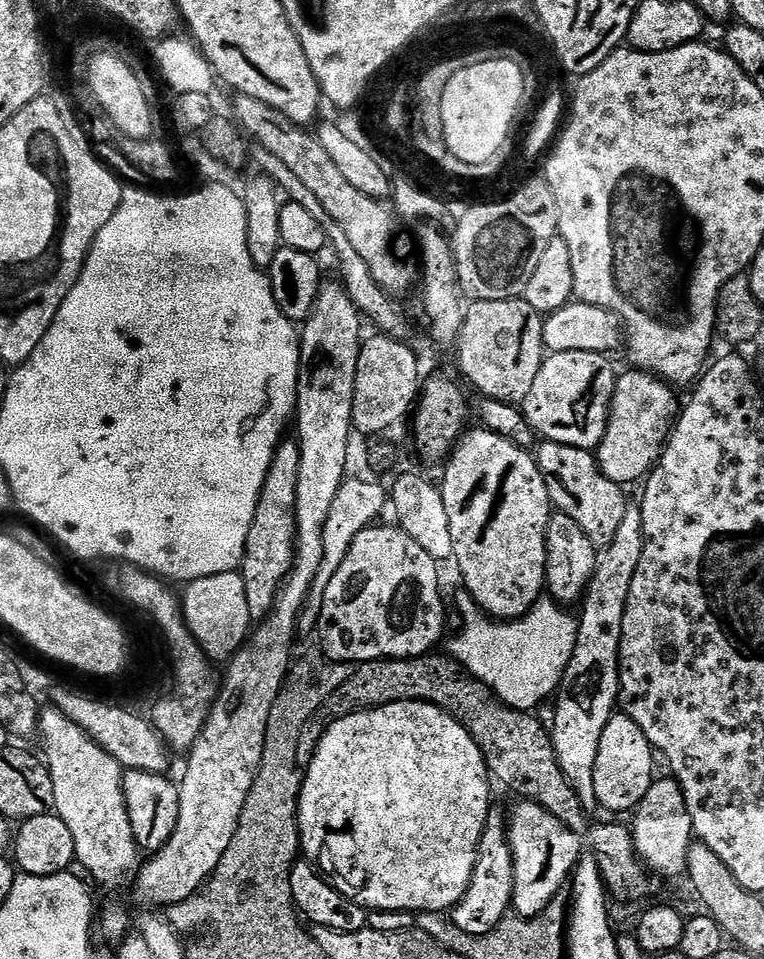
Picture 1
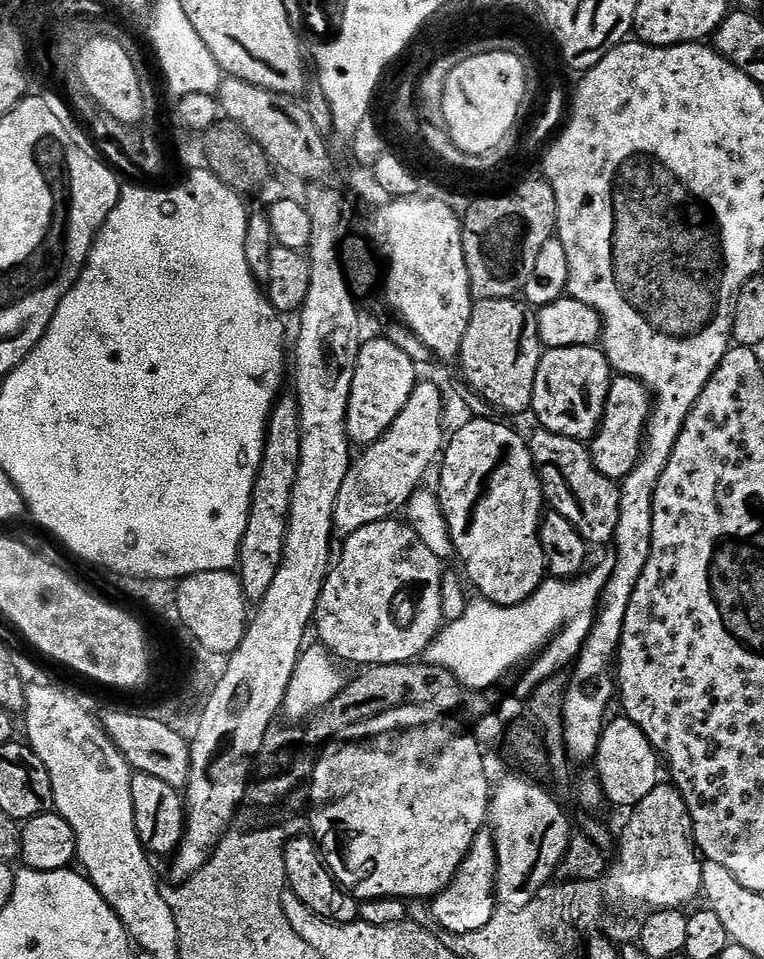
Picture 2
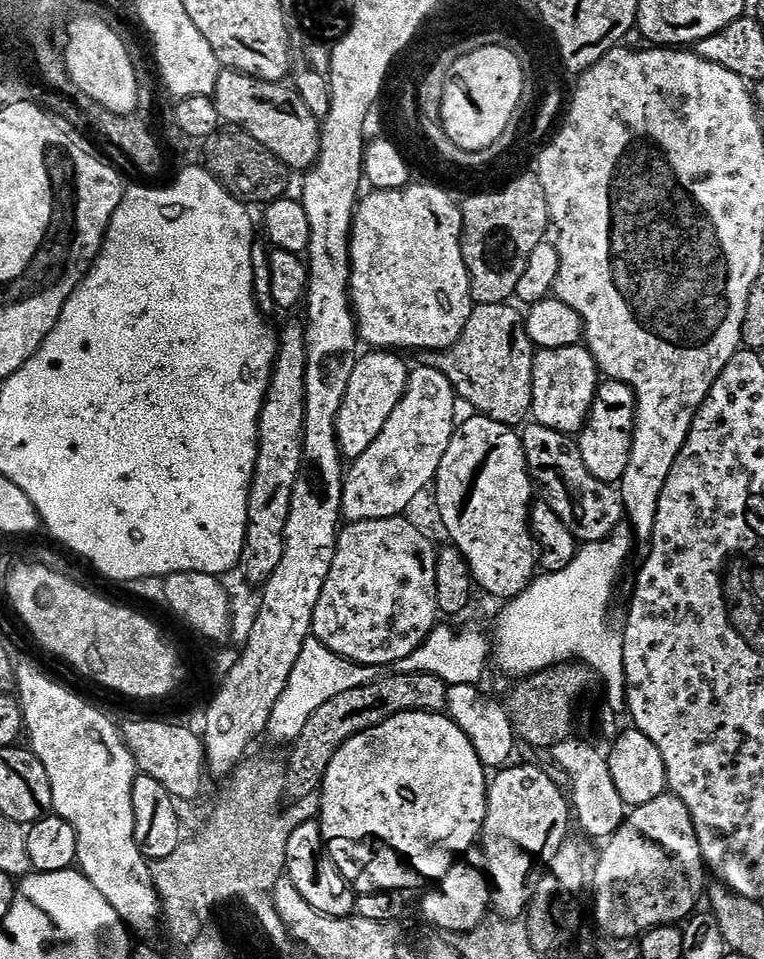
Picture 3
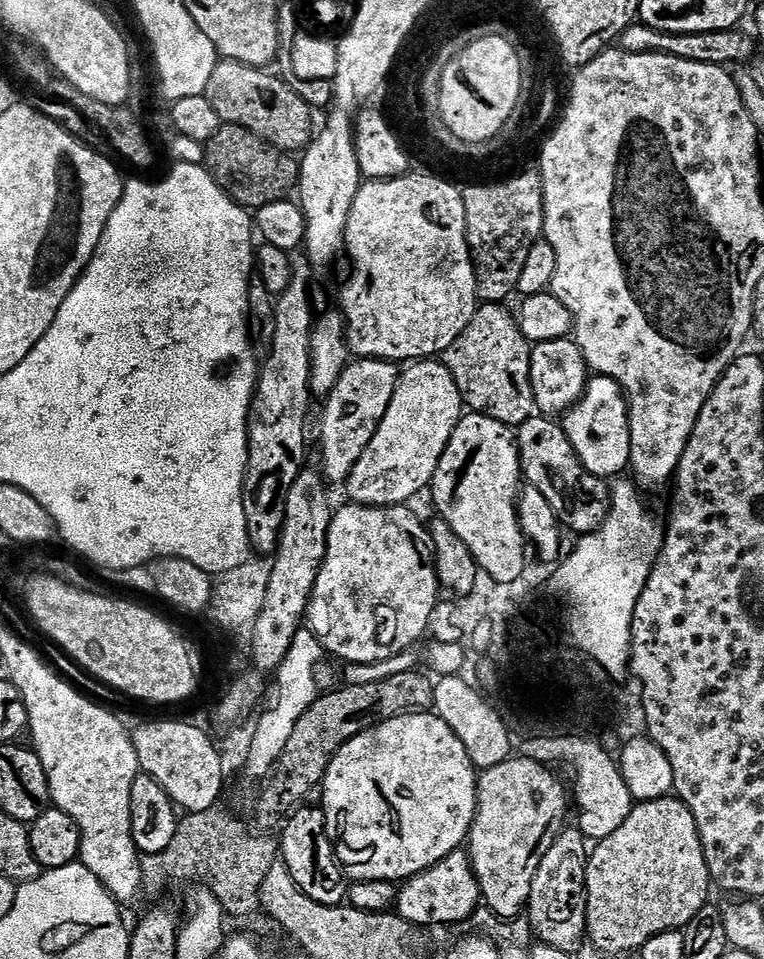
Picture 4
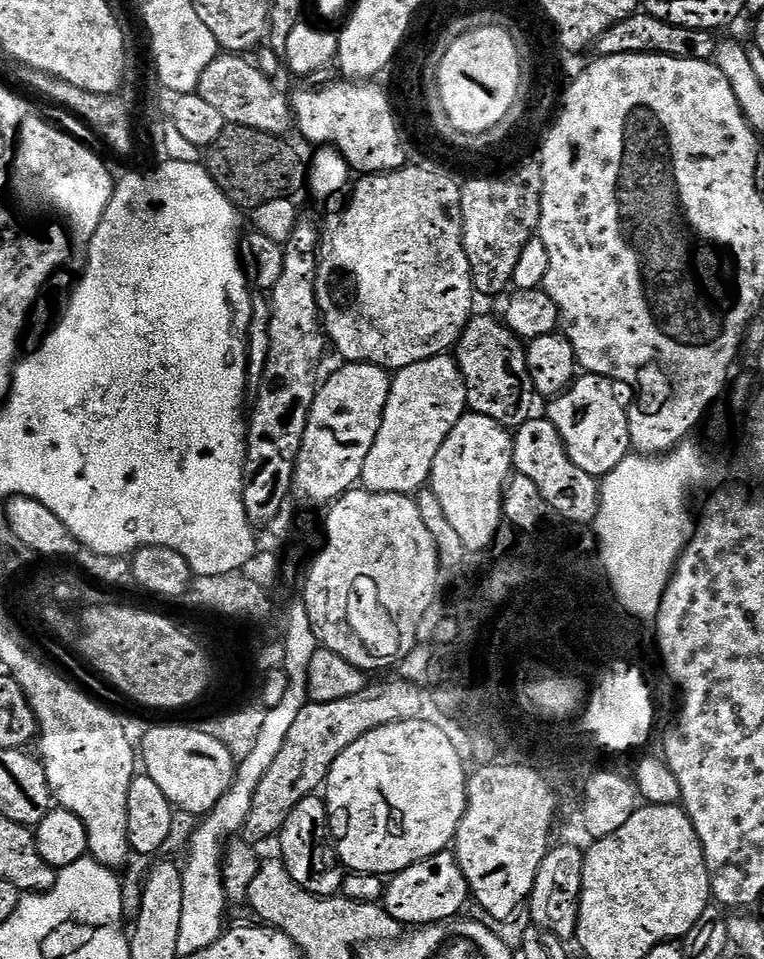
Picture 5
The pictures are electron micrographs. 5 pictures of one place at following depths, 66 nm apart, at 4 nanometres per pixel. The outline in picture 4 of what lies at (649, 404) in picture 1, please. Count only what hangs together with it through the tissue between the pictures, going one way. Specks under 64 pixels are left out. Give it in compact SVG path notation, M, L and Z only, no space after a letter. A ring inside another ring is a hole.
M593 375L584 387L579 402L564 413L562 423L564 433L570 438L570 446L574 446L582 466L586 466L590 474L601 478L616 478L621 475L620 471L628 468L632 445L628 425L628 401L618 382L614 382L609 376Z

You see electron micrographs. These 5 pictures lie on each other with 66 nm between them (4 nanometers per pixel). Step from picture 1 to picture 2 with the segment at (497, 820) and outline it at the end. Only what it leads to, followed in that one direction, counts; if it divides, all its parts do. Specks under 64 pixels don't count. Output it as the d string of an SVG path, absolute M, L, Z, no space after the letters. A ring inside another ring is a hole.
M485 826L474 838L472 849L460 863L456 877L431 901L430 911L439 927L450 930L450 934L466 935L482 930L497 909L496 839L492 837L491 827Z

